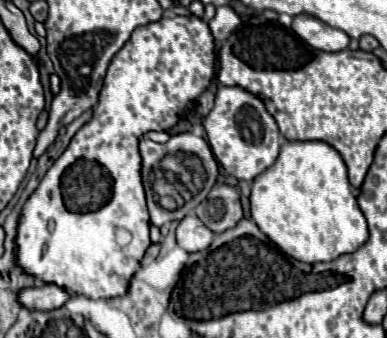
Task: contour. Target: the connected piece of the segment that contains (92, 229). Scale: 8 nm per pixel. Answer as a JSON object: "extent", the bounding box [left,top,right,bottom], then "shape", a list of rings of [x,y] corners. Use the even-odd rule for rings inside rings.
{"extent":[16,16,214,300],"shape":[[[196,16],[162,18],[160,22],[136,28],[126,46],[108,66],[100,102],[94,116],[72,138],[66,152],[52,164],[40,186],[26,200],[16,228],[16,266],[46,284],[56,284],[68,292],[94,300],[114,298],[126,292],[128,280],[140,268],[140,258],[150,246],[150,222],[140,180],[138,140],[150,130],[170,130],[184,108],[188,108],[210,84],[214,76],[214,38],[208,24]],[[118,232],[128,232],[124,246]]]}

